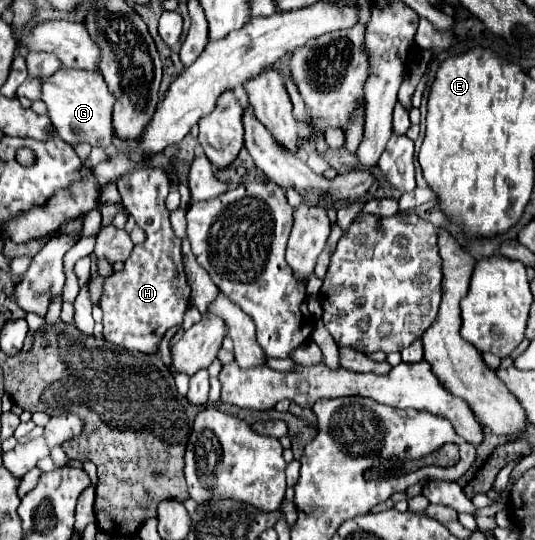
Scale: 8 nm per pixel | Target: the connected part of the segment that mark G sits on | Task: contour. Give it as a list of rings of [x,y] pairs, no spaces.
[[[59,69],[53,77],[43,81],[41,99],[47,105],[47,115],[57,129],[57,135],[69,143],[89,143],[91,147],[107,149],[113,143],[113,105],[115,99],[101,79],[101,73],[77,71],[77,69]]]

